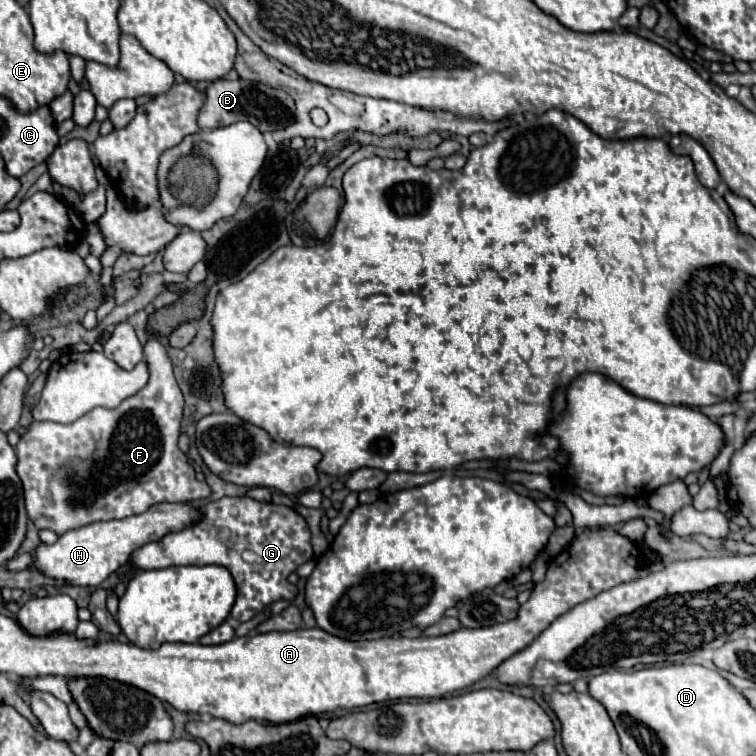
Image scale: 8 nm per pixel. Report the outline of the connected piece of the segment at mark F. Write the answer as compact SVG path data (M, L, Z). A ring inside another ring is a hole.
M149 338L143 344L143 354L149 364L151 378L149 384L133 398L127 398L113 410L95 408L71 424L33 422L29 432L21 436L15 446L17 474L23 482L27 514L37 530L47 528L61 536L93 522L141 514L159 502L197 502L211 494L209 484L195 478L195 468L177 448L183 418L183 394L173 378L173 364L167 348L157 338Z

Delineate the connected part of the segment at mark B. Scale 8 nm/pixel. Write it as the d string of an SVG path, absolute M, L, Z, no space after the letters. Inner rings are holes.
M215 80L207 90L207 102L203 104L197 122L201 130L215 130L215 128L225 128L235 122L251 122L259 132L273 132L273 130L283 130L285 124L295 122L295 102L285 90L277 90L259 82L249 82L249 80Z

